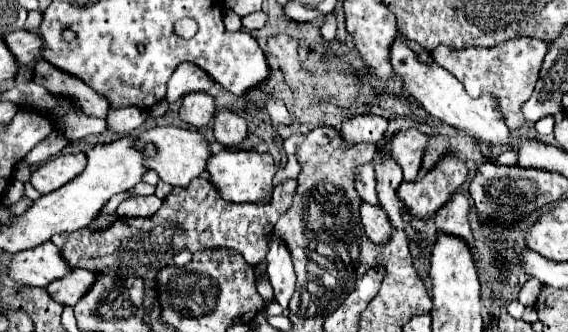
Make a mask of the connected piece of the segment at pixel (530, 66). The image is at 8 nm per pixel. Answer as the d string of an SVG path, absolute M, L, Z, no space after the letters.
M517 37L505 43L499 43L495 47L467 47L467 49L449 49L445 45L439 45L437 49L431 51L431 59L451 71L465 87L465 91L471 97L479 97L483 93L491 93L499 97L507 127L521 129L525 125L523 117L523 103L531 97L537 75L543 63L543 57L547 53L547 43L537 39L537 37Z

